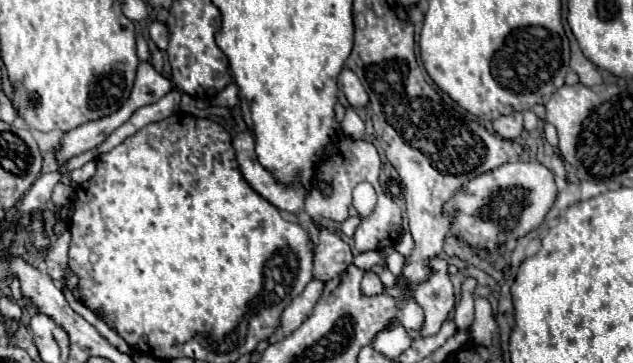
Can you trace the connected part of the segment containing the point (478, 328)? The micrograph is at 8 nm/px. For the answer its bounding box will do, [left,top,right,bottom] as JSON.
[470,296,498,346]

